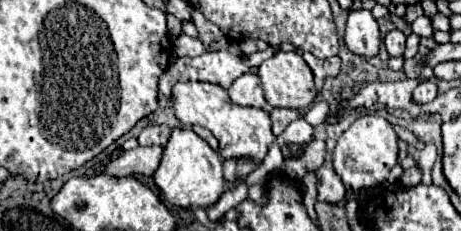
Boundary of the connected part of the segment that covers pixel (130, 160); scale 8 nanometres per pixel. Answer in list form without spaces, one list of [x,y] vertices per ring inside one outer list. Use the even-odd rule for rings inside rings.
[[[137,147],[125,151],[121,157],[117,157],[105,167],[105,173],[111,177],[135,177],[135,175],[151,177],[161,161],[161,153],[163,147]]]

